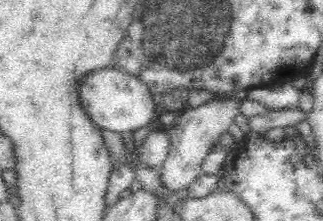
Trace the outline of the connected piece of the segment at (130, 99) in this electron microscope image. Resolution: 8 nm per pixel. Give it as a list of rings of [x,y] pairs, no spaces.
[[[112,66],[89,70],[77,83],[77,98],[87,118],[99,129],[109,129],[119,135],[153,125],[157,117],[152,96],[150,89],[139,79]]]

